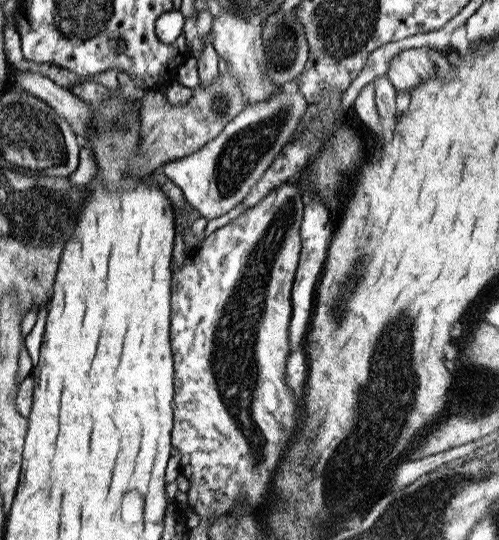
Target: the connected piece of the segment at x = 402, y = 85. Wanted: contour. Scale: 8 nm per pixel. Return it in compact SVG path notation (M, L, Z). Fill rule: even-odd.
M428 48L410 49L394 56L389 63L387 77L397 93L411 92L422 81L438 73L428 56Z

